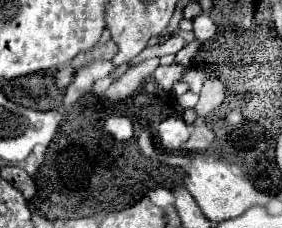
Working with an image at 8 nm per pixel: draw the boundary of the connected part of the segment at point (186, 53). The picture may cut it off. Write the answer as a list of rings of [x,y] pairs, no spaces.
[[[189,43],[187,47],[183,47],[177,55],[175,55],[175,61],[177,63],[183,63],[183,65],[191,65],[191,61],[193,61],[193,57],[195,57],[195,53],[197,53],[197,43]]]

